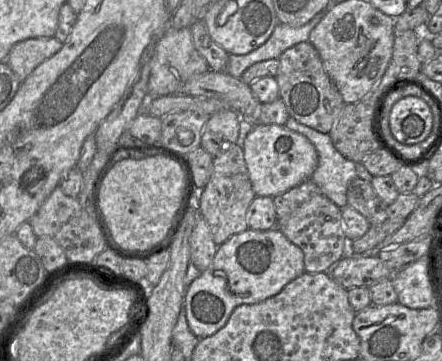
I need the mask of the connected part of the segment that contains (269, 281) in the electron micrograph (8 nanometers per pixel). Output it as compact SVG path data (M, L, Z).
M249 228L234 234L218 246L210 267L187 287L184 310L188 326L200 339L212 336L225 326L236 307L277 295L303 273L303 251L278 228L265 231Z

